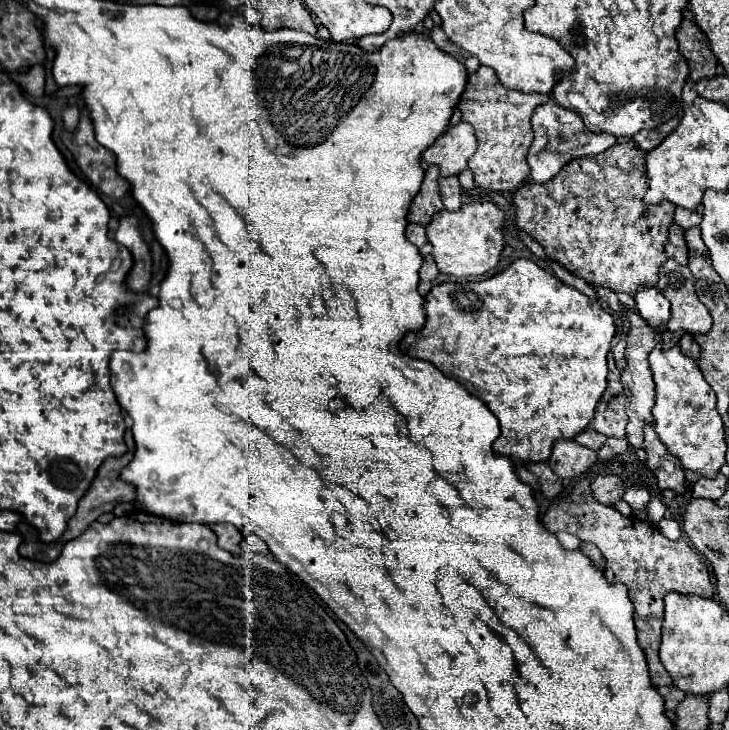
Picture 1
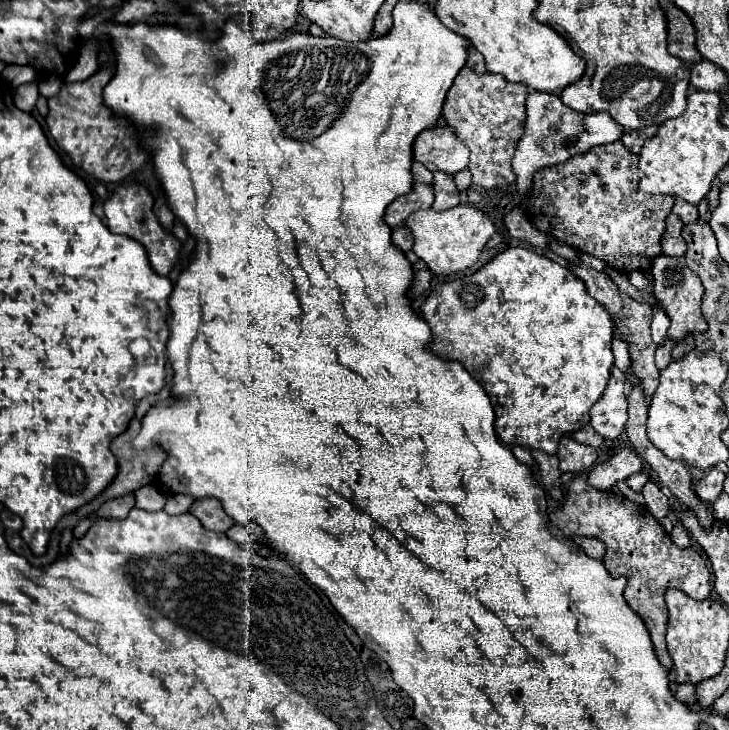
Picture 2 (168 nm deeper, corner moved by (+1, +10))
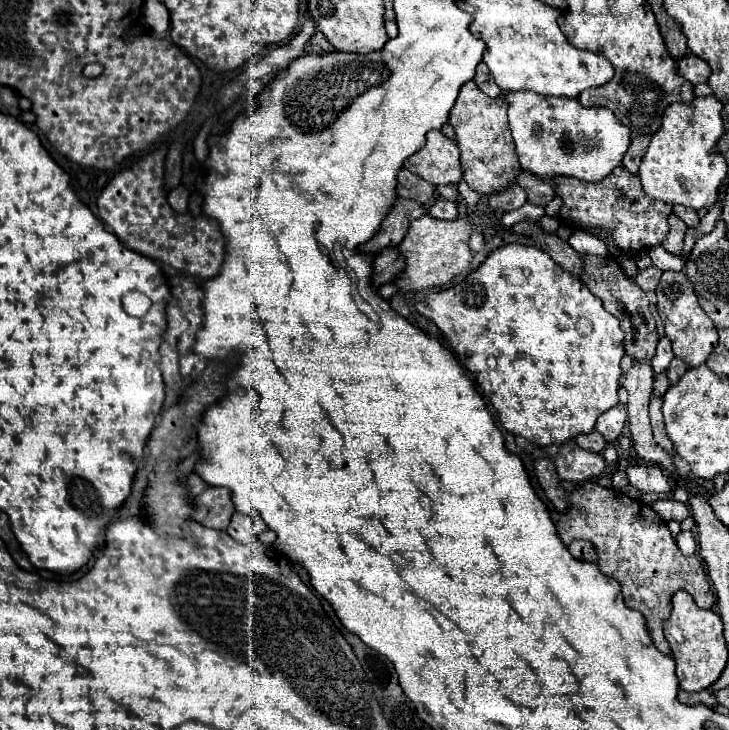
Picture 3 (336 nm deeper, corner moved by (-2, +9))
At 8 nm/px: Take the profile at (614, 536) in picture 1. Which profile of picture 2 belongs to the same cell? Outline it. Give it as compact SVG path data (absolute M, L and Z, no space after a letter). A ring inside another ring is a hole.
M587 473L577 475L567 489L567 497L565 501L551 513L551 521L561 529L561 533L565 537L573 537L573 535L589 535L589 537L597 537L605 543L605 557L603 563L607 567L607 571L611 575L625 575L629 579L627 589L625 589L625 601L629 603L629 607L635 609L635 613L643 619L647 631L651 633L653 645L655 645L655 655L659 659L659 663L665 669L673 669L671 657L667 653L667 645L665 645L665 627L667 627L667 605L665 605L665 591L669 587L677 587L679 591L687 593L693 599L705 599L711 593L711 573L707 569L705 559L693 549L681 549L677 545L673 545L673 541L669 541L667 531L657 523L657 519L647 513L647 507L643 505L635 505L629 499L625 499L621 493L613 493L613 491L599 491L595 487L591 487L587 483Z

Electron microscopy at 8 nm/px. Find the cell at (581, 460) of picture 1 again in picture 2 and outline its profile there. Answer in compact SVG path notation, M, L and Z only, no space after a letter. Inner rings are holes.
M565 435L559 441L557 457L559 457L559 469L563 473L565 471L581 473L581 471L591 469L591 465L597 461L597 449L589 445L581 445L573 441L569 435Z

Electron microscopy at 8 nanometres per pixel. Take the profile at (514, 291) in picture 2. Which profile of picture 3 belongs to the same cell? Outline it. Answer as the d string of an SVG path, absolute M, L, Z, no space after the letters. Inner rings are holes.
M518 242L506 244L502 248L496 248L494 252L488 254L488 258L472 272L468 274L460 284L442 290L442 292L432 292L428 294L424 300L416 302L416 310L428 318L430 322L434 322L438 326L438 330L442 332L442 336L448 340L452 352L458 356L458 362L470 372L474 374L474 382L480 386L482 394L488 398L488 402L496 408L502 426L518 436L524 436L528 440L532 440L538 446L550 446L550 444L562 444L568 438L574 438L578 434L586 434L594 430L594 424L598 420L598 416L606 410L610 410L612 406L618 404L618 378L622 376L622 368L620 368L620 360L624 356L624 332L620 330L620 322L602 306L600 298L596 298L576 276L572 276L568 270L564 270L562 266L558 266L544 250L538 250L534 246L524 246Z

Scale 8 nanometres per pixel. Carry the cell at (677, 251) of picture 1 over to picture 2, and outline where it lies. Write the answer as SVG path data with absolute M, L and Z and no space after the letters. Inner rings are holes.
M671 213L665 223L667 223L667 229L665 229L663 239L661 239L663 253L673 255L673 257L683 257L687 245L685 245L685 239L681 237L681 229L683 229L681 219L675 213Z

